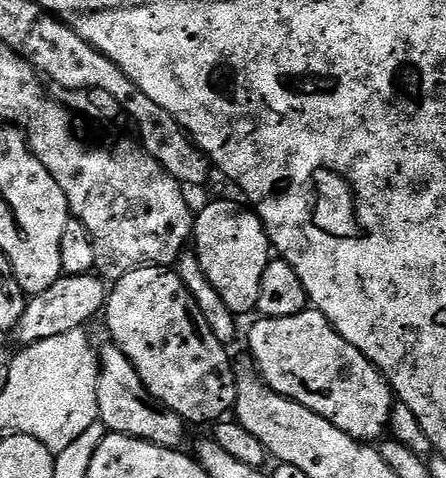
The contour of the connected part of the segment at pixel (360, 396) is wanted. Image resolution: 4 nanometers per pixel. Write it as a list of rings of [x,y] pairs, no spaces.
[[[309,309],[294,317],[260,317],[257,320],[248,331],[248,347],[252,350],[250,358],[257,372],[269,389],[295,403],[306,405],[306,409],[318,413],[318,417],[326,417],[330,425],[342,429],[342,433],[359,439],[361,443],[372,445],[389,434],[394,406],[392,386],[362,352],[354,349],[350,341],[346,341],[332,328],[332,322],[321,311]]]

